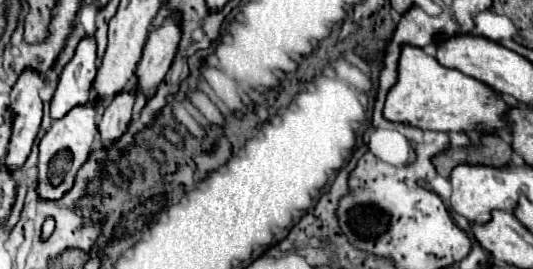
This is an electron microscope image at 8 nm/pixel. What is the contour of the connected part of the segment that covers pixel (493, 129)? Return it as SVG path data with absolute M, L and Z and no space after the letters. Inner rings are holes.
M403 46L399 58L399 80L389 90L383 114L391 122L405 122L419 128L441 132L465 132L465 134L511 134L511 122L507 120L513 104L495 92L485 82L479 82L455 68L441 66L433 56L421 48Z

